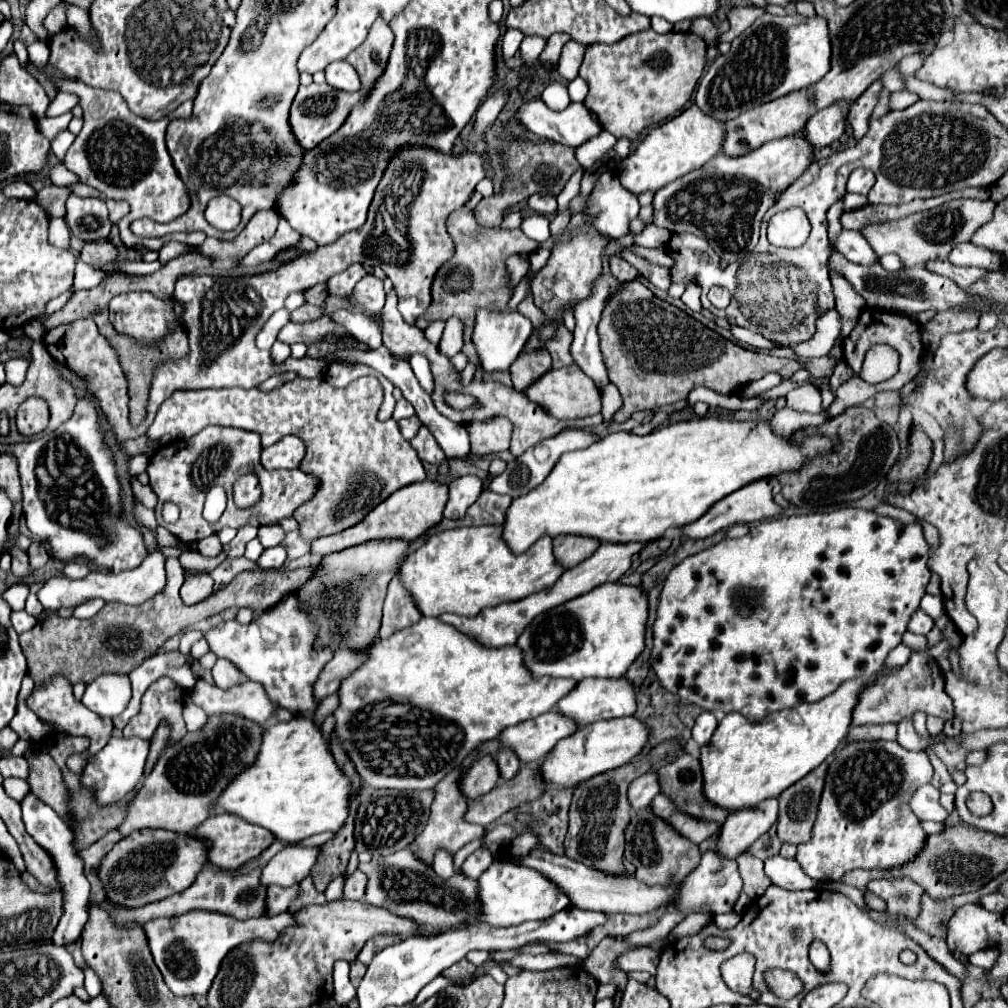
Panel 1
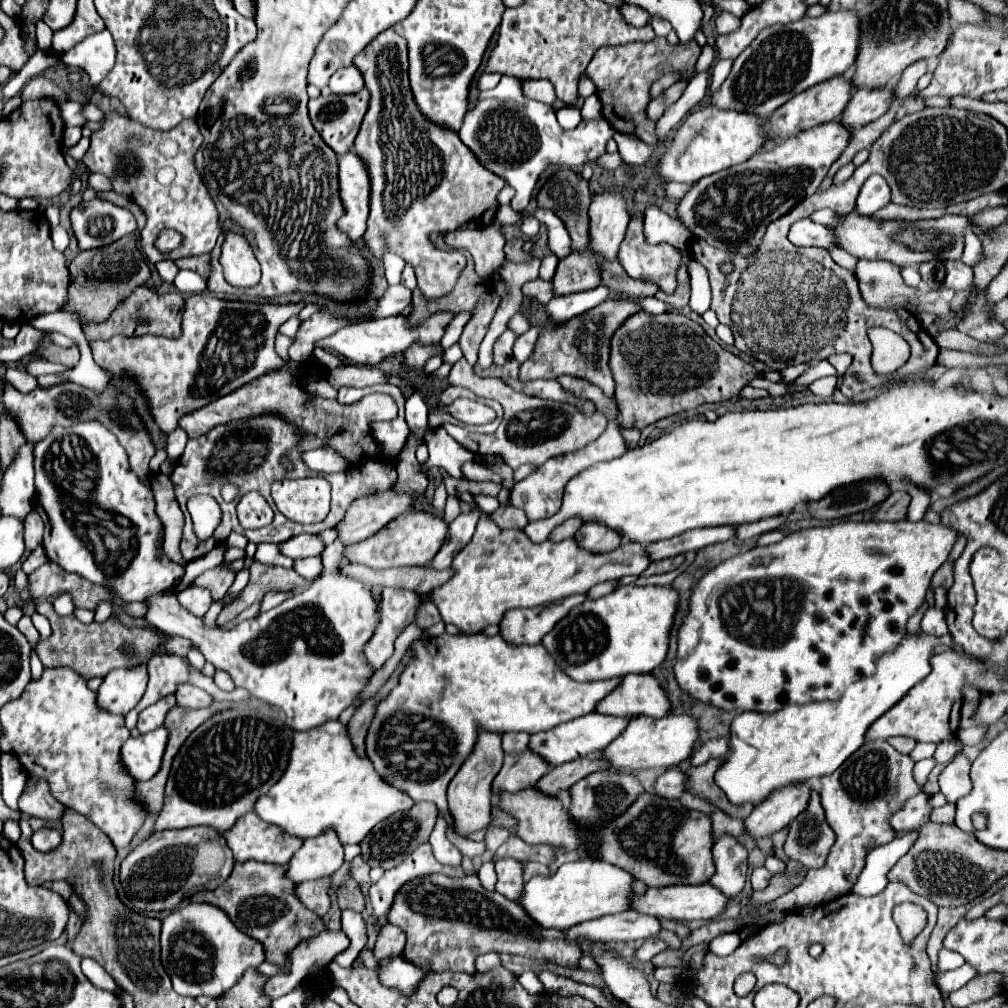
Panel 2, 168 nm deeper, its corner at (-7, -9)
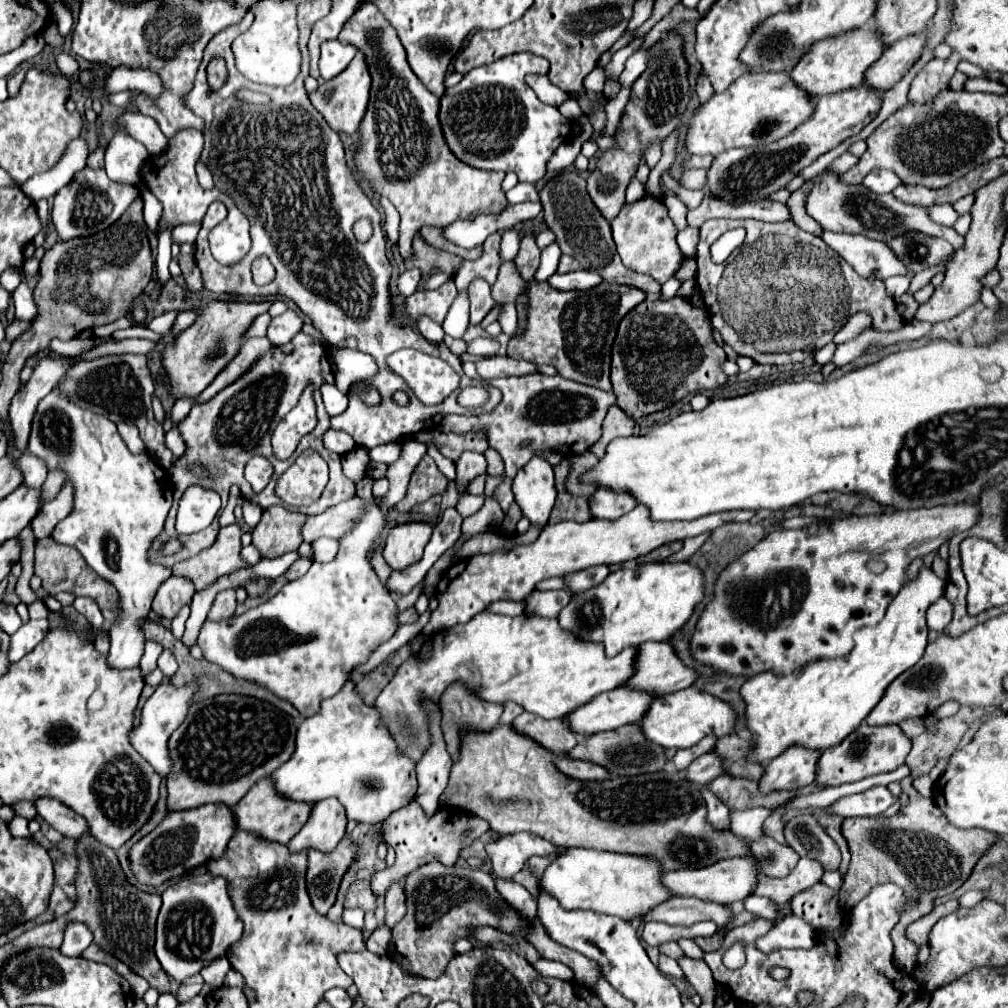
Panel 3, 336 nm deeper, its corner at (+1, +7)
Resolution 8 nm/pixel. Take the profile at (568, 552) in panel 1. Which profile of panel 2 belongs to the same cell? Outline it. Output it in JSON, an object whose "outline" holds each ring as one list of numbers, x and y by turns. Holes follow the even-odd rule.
{"outline":[[583,524,577,530,575,540,591,552,611,552,621,544,621,534,603,524]]}

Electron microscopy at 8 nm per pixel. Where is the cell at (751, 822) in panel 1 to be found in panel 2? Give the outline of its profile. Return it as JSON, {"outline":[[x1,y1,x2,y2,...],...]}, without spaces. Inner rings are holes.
{"outline":[[789,784,789,788,779,788,767,800,755,806,755,810,745,818,749,834,763,838,785,828,795,816,799,816,809,802,811,784]]}

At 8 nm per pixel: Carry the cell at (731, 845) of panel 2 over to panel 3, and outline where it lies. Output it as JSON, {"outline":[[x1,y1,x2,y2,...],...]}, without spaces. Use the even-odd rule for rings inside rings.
{"outline":[[703,792,703,798,707,802,707,820,715,830,731,830,729,824,729,808,717,800,717,796,713,796,711,792]]}

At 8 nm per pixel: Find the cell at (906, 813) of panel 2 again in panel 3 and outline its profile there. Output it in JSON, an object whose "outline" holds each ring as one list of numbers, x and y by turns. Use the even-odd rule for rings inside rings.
{"outline":[[873,786,861,794,845,796,831,804,827,810,833,814,839,814,843,818,849,816,879,816,889,806,897,802,897,796,887,786]]}

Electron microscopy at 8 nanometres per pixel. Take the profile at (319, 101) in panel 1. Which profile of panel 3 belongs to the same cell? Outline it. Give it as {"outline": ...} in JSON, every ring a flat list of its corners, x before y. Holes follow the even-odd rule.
{"outline":[[357,52,353,62,349,64,349,68,345,68,339,76,327,80,325,84,321,84,317,90,309,92,309,100,317,108,317,112,323,114,323,118,327,120,327,124,335,132,339,132,339,134,355,134,355,130,359,128,359,122,361,122,361,118,365,114,365,108,367,108,369,86,371,86,371,76,367,72,365,58,363,58,361,52]]}

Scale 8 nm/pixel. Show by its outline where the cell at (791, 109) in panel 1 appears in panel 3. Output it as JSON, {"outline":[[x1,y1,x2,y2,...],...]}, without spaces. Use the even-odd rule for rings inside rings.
{"outline":[[863,28,851,30,843,36,817,42,791,70,791,80,801,90,805,90,807,96,811,96,813,100,825,94,835,94,847,88,855,88,857,84,863,84,865,70,881,56,881,52,883,52,883,44,877,32,863,30]]}

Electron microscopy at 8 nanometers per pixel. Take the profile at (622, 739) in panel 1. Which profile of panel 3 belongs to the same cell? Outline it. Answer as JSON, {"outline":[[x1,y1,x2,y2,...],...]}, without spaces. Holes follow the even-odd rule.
{"outline":[[695,688,653,698,649,710,639,722,643,736,653,744,661,744,663,748,689,748,707,734,713,734,717,738,727,736,733,732,733,724,735,724,735,712,731,710,729,704]]}

